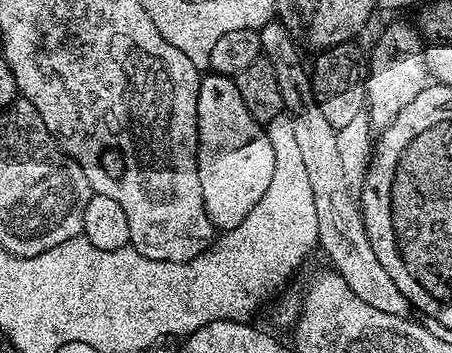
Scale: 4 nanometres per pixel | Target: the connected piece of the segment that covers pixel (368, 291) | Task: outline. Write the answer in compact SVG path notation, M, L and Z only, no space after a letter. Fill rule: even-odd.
M277 18L259 29L261 34L261 51L264 59L268 60L269 65L275 70L275 82L279 82L279 94L285 103L284 115L291 118L291 126L295 126L295 139L299 146L299 151L303 162L307 166L307 179L311 181L311 194L315 194L315 215L319 218L319 234L317 243L320 251L325 251L325 256L330 260L332 271L340 274L343 282L351 286L353 293L367 306L375 306L375 310L383 310L383 314L395 314L396 316L408 317L411 312L411 305L407 297L401 293L399 286L383 270L383 262L375 258L375 250L371 250L371 242L367 238L365 220L361 217L361 205L358 197L349 189L349 176L347 166L343 162L343 154L339 154L339 142L337 141L337 129L327 122L323 110L319 110L319 102L313 97L313 82L310 69L307 64L301 61L301 52L297 49L294 33L285 28Z

